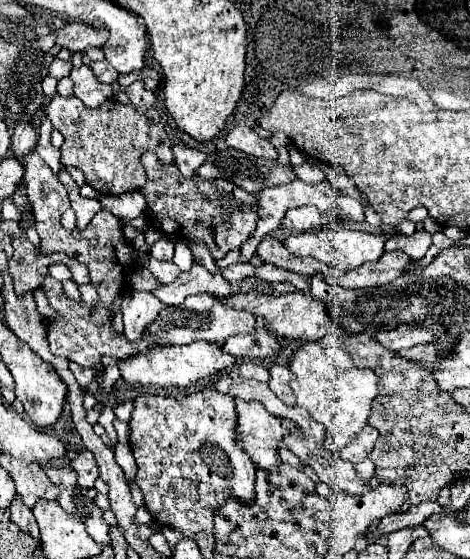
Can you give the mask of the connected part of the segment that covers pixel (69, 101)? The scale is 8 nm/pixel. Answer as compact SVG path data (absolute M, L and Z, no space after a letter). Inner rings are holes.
M54 95L50 105L46 107L46 115L52 121L54 129L58 129L64 135L64 145L60 149L62 163L66 167L80 169L86 177L86 183L104 195L120 195L120 193L136 191L146 183L146 177L140 165L140 157L144 151L156 153L162 163L172 163L174 155L172 155L170 143L172 147L186 145L204 153L208 151L206 147L210 145L210 143L198 143L192 137L186 137L186 133L178 131L174 125L174 119L166 113L162 101L158 101L146 113L138 113L134 105L122 105L114 99L102 103L96 109L90 109L90 107L84 107L82 101L78 101L76 97Z

